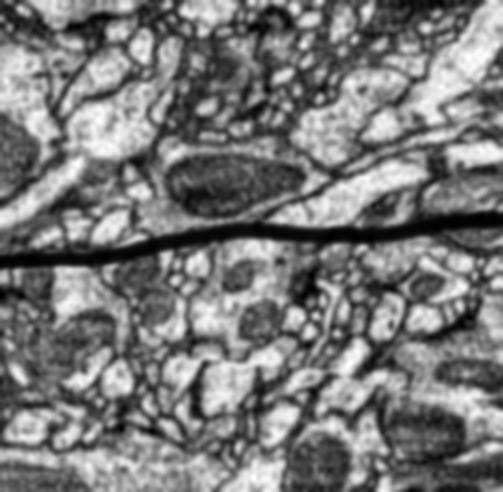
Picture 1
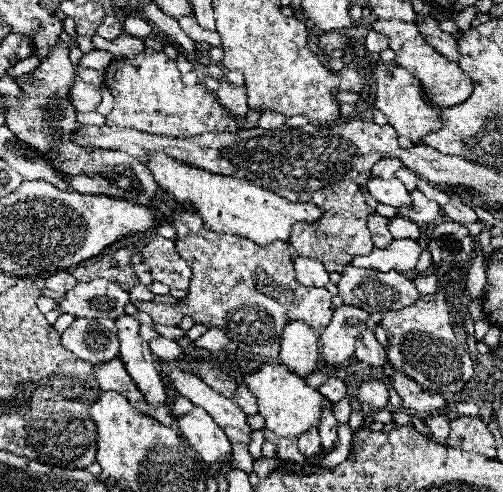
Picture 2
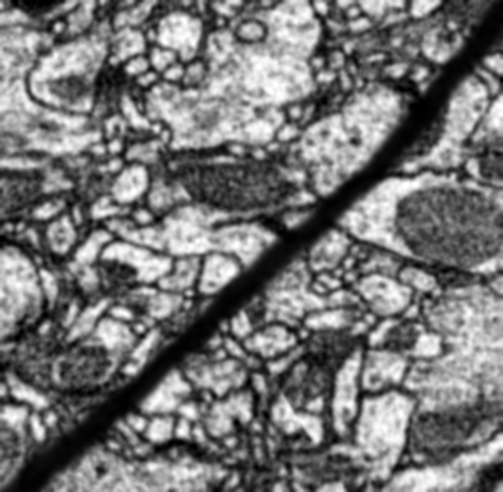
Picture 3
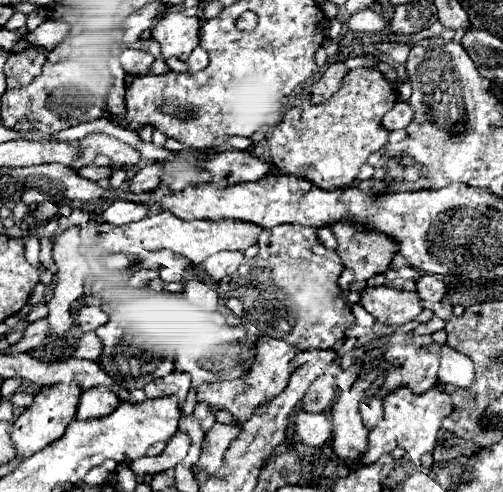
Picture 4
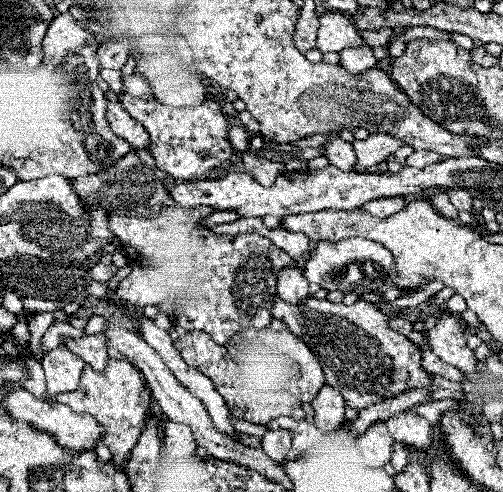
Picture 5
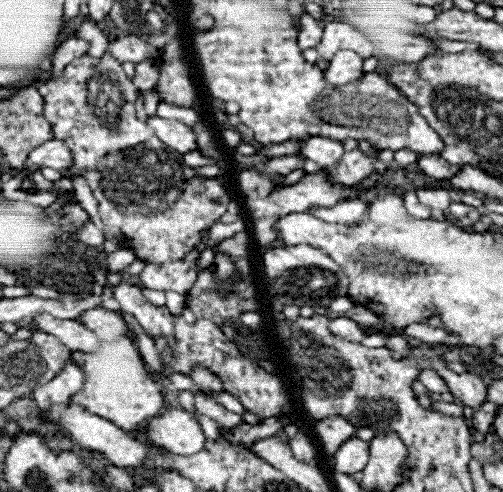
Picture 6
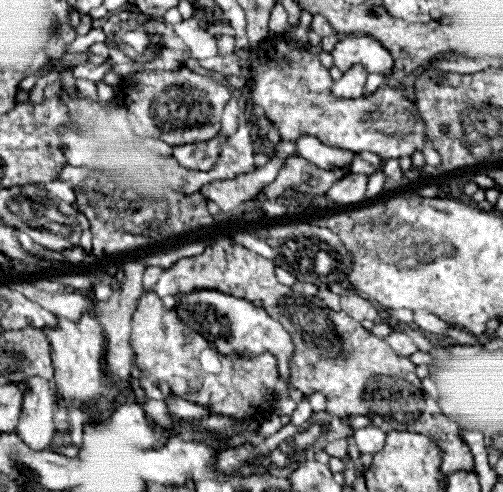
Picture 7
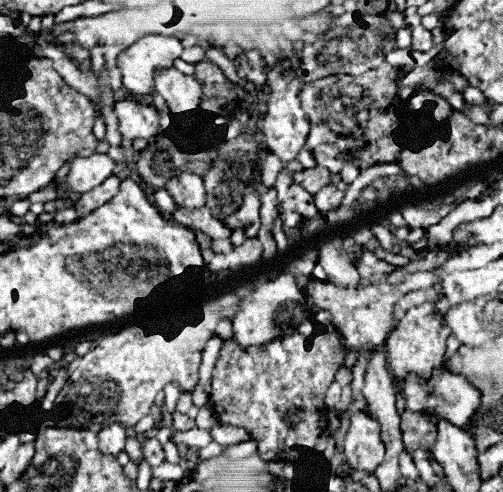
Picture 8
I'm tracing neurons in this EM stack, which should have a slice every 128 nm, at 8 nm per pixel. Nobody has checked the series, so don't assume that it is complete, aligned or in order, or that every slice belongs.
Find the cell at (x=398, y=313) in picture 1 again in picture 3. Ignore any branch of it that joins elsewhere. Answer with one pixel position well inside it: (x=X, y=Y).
(x=344, y=405)

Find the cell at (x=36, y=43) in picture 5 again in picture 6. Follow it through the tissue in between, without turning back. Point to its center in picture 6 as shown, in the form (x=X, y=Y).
(x=73, y=48)

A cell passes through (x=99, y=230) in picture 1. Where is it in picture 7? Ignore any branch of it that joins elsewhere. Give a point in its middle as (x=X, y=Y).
(x=317, y=153)

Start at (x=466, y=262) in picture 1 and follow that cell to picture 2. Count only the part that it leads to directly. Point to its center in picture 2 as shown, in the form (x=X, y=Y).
(x=63, y=282)

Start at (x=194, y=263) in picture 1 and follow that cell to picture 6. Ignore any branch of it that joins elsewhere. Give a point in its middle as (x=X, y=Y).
(x=264, y=230)

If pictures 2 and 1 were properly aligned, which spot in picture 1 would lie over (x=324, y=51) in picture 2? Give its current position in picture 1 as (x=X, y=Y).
(x=192, y=66)

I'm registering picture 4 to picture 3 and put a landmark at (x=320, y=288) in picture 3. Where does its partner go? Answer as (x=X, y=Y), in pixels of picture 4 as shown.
(x=350, y=309)

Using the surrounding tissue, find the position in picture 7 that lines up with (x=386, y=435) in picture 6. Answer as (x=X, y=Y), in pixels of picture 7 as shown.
(x=396, y=420)

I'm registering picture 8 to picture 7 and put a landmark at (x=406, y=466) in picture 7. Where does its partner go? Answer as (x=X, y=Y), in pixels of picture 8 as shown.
(x=80, y=466)

